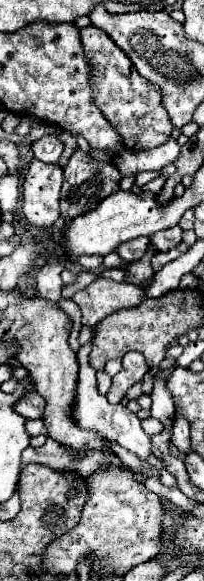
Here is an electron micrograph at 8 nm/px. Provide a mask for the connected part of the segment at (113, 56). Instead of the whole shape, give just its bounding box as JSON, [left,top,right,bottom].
[79,26,173,152]

